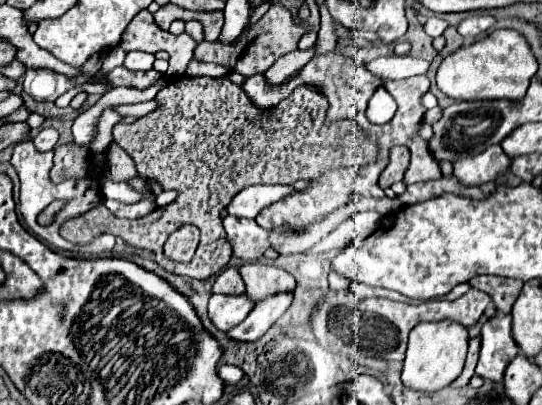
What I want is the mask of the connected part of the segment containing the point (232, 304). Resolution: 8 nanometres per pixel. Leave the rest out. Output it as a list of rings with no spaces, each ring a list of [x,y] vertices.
[[[215,293],[209,301],[209,317],[221,331],[229,331],[231,327],[239,325],[253,307],[255,307],[253,299],[247,293],[241,295]]]

